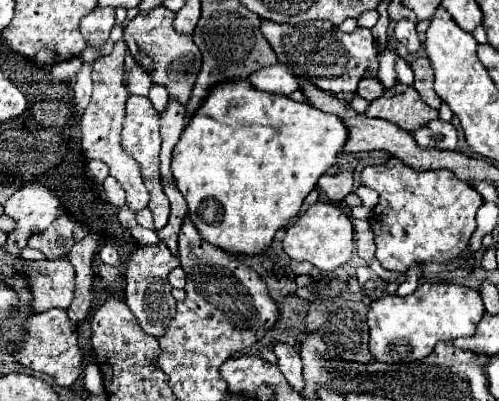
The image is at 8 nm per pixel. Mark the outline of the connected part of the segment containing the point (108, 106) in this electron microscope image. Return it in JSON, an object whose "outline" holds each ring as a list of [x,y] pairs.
{"outline":[[[118,40],[114,44],[114,50],[106,56],[106,58],[98,58],[98,62],[94,62],[92,66],[92,80],[94,80],[94,92],[92,92],[92,100],[80,120],[80,130],[82,130],[82,152],[86,158],[100,158],[102,162],[108,164],[110,168],[110,176],[114,176],[126,190],[126,206],[134,208],[134,210],[142,210],[148,206],[148,190],[142,182],[140,176],[140,166],[138,162],[134,162],[134,158],[130,158],[120,144],[120,132],[122,132],[122,122],[124,122],[124,104],[128,98],[128,90],[124,84],[124,76],[122,76],[122,68],[124,68],[124,52],[126,52],[126,44],[124,40]]]}

